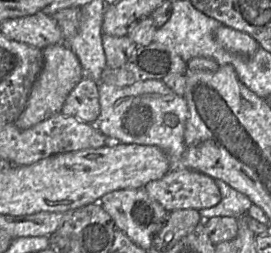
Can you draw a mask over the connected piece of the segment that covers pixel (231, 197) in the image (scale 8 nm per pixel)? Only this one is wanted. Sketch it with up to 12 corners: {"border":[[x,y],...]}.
{"border":[[214,180],[221,200],[198,210],[202,219],[239,218],[251,205],[250,199],[223,181]]}

